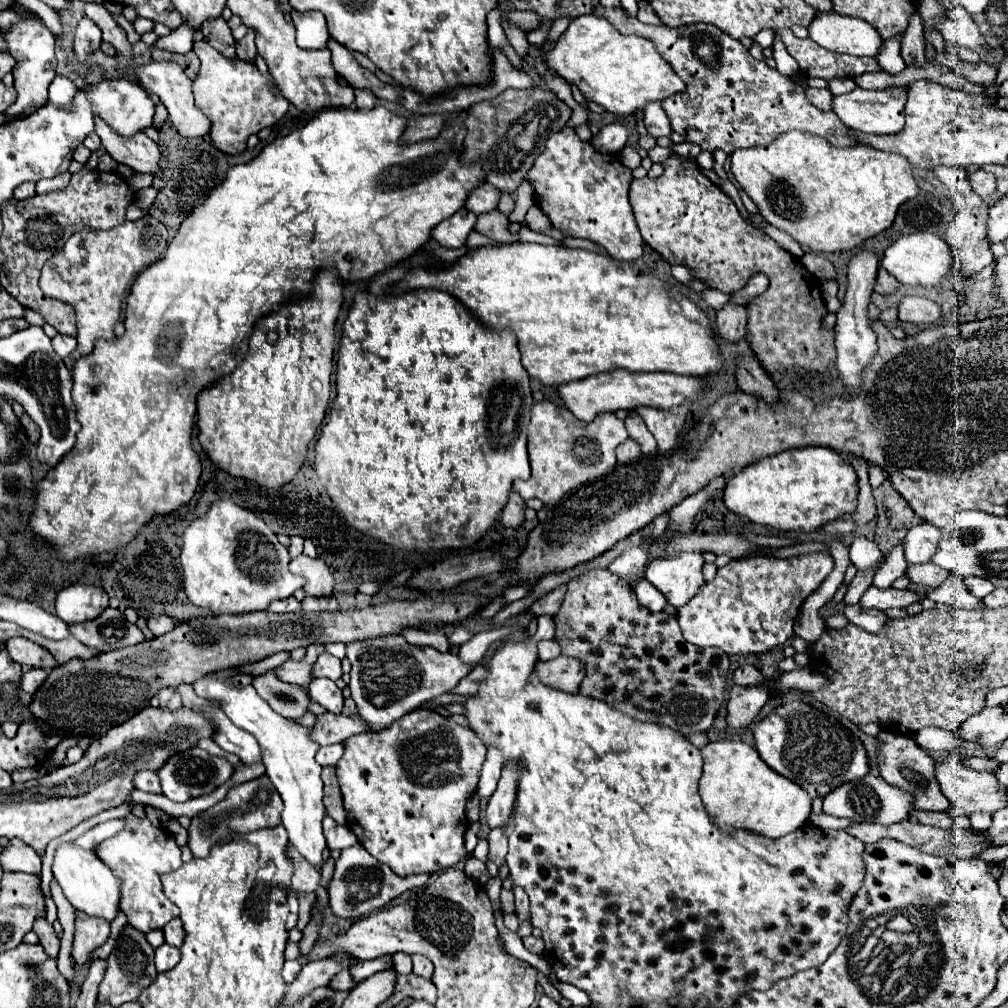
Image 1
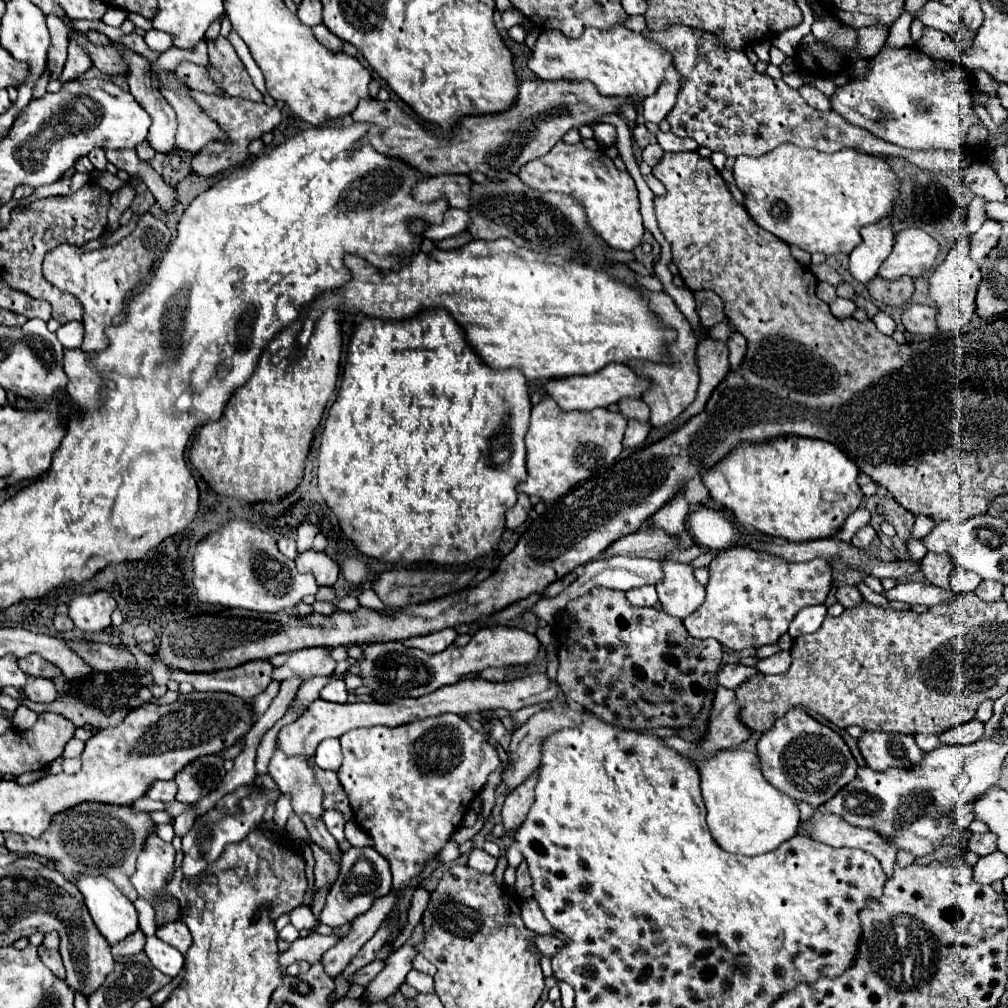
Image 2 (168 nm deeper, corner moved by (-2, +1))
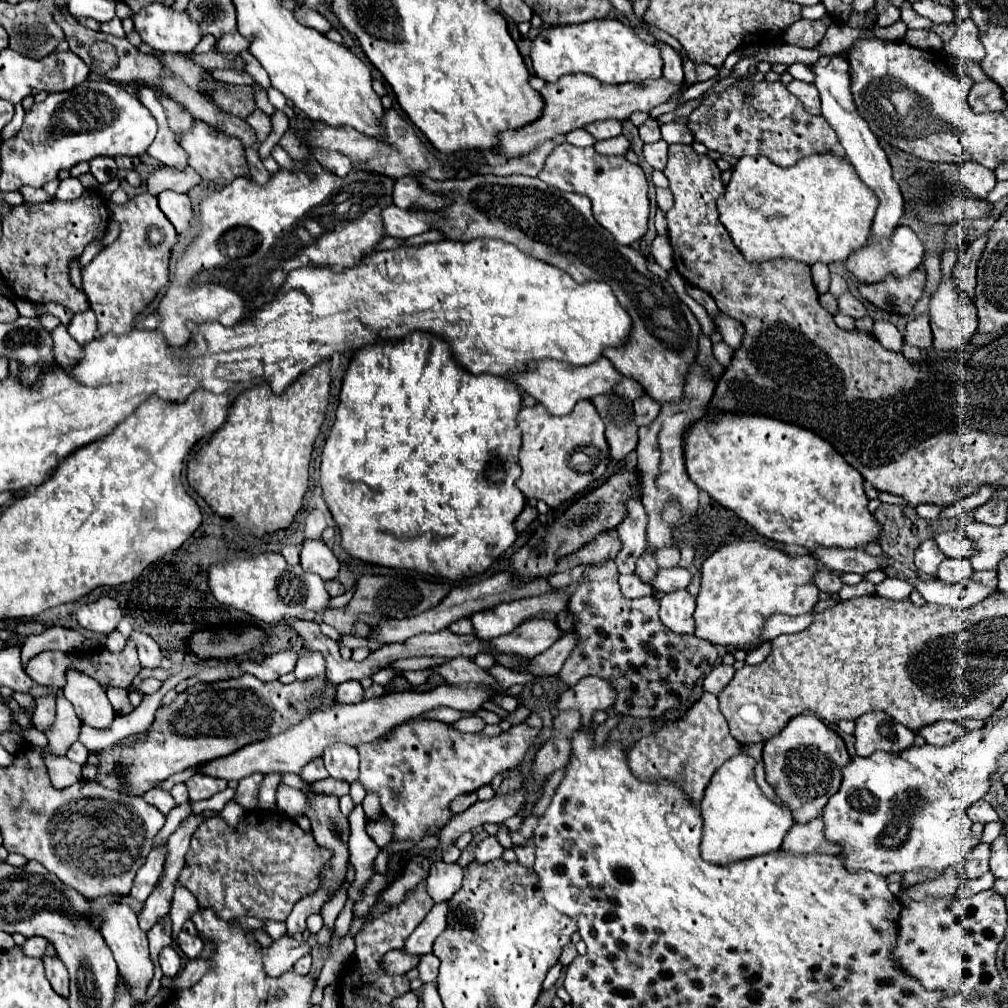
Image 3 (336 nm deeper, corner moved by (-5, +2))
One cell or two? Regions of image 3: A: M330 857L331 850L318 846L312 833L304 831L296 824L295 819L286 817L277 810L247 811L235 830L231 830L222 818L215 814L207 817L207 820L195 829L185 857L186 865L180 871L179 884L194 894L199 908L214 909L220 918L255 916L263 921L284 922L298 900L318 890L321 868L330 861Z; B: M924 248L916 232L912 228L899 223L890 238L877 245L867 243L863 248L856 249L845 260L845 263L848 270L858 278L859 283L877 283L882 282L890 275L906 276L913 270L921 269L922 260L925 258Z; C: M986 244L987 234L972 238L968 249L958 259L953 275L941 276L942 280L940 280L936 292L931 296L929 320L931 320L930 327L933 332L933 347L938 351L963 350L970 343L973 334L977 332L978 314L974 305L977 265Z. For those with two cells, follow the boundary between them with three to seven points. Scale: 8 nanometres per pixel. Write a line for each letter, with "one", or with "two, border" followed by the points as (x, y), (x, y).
A: one
B: one
C: two, border (953, 275), (957, 287), (973, 300)

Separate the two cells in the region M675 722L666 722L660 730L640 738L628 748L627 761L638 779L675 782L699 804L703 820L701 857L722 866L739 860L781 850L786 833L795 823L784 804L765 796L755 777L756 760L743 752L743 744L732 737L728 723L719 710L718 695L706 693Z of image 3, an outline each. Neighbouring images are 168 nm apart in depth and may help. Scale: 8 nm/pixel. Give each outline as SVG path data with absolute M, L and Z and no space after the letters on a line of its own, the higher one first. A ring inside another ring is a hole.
M706 693L675 722L666 722L660 730L640 738L628 748L627 761L638 779L675 782L699 804L704 789L714 772L737 754L743 752L743 744L732 737L728 723L719 710L718 695Z
M746 753L737 754L714 772L710 783L704 789L699 803L703 820L701 857L722 866L739 860L781 850L786 833L795 823L793 815L784 804L778 804L765 796L755 777L756 760Z

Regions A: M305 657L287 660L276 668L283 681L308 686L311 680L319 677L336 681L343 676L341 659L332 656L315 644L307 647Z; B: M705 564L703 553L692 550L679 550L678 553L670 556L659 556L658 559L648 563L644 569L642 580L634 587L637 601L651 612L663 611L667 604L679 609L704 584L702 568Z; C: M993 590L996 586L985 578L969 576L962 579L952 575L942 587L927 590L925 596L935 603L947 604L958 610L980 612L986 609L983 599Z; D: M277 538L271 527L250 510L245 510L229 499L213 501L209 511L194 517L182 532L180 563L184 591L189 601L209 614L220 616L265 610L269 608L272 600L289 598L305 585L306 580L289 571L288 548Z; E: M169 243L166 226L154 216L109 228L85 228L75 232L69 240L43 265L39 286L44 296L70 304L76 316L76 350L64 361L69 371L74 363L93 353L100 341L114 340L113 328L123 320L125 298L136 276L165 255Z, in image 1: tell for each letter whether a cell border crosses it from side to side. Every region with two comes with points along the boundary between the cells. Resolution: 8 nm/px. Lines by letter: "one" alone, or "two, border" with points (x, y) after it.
A: two, border (321, 648), (316, 661), (312, 665), (311, 675), (314, 678)
B: two, border (643, 577), (657, 590), (669, 603)
C: two, border (964, 579), (964, 585), (976, 597), (982, 599)
D: one
E: one

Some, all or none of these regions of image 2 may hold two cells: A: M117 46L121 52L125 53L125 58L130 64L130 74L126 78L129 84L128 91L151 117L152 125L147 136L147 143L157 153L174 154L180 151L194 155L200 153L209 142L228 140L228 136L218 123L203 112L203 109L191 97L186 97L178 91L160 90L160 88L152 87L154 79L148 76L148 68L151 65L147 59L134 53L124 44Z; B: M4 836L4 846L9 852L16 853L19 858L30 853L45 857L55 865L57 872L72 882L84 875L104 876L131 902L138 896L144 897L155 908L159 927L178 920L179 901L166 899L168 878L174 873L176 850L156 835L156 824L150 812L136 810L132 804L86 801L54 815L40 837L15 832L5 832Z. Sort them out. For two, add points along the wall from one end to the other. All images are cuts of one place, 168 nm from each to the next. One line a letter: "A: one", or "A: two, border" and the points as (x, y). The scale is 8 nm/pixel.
A: two, border (160, 90), (175, 114), (175, 146), (178, 150)
B: two, border (155, 834), (151, 834), (146, 839), (136, 858), (134, 872), (129, 878), (138, 895)

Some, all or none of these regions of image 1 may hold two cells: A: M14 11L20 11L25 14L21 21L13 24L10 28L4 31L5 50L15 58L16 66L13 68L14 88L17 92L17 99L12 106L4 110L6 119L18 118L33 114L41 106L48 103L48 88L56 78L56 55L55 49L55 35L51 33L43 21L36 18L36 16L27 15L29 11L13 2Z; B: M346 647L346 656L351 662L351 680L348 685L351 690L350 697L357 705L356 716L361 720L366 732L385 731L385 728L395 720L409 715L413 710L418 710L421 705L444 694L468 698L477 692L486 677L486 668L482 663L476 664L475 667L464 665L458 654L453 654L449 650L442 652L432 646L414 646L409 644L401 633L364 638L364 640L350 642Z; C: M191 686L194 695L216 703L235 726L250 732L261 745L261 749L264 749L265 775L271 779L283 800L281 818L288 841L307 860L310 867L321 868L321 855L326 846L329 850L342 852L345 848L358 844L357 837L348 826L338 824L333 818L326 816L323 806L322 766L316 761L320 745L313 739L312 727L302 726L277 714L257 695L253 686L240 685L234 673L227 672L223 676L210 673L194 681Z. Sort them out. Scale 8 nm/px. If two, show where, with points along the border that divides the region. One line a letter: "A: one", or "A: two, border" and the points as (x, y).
A: one
B: two, border (472, 667), (454, 685), (449, 693)
C: two, border (325, 815), (321, 820), (321, 830), (326, 845)

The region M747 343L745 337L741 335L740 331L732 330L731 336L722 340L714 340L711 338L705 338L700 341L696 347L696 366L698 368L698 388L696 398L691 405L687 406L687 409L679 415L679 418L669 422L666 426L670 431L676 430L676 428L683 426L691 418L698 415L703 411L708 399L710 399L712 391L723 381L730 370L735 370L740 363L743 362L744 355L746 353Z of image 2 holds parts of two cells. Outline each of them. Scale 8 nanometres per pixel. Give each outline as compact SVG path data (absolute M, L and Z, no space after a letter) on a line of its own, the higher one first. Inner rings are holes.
M732 330L731 336L725 340L729 351L728 359L730 370L735 370L738 365L743 362L747 343L745 337L741 335L741 332L735 330Z
M705 338L696 347L696 366L698 368L698 388L696 398L687 409L679 415L679 418L669 422L666 426L670 431L683 426L691 418L703 411L712 391L730 373L728 359L729 351L726 340L714 340Z

